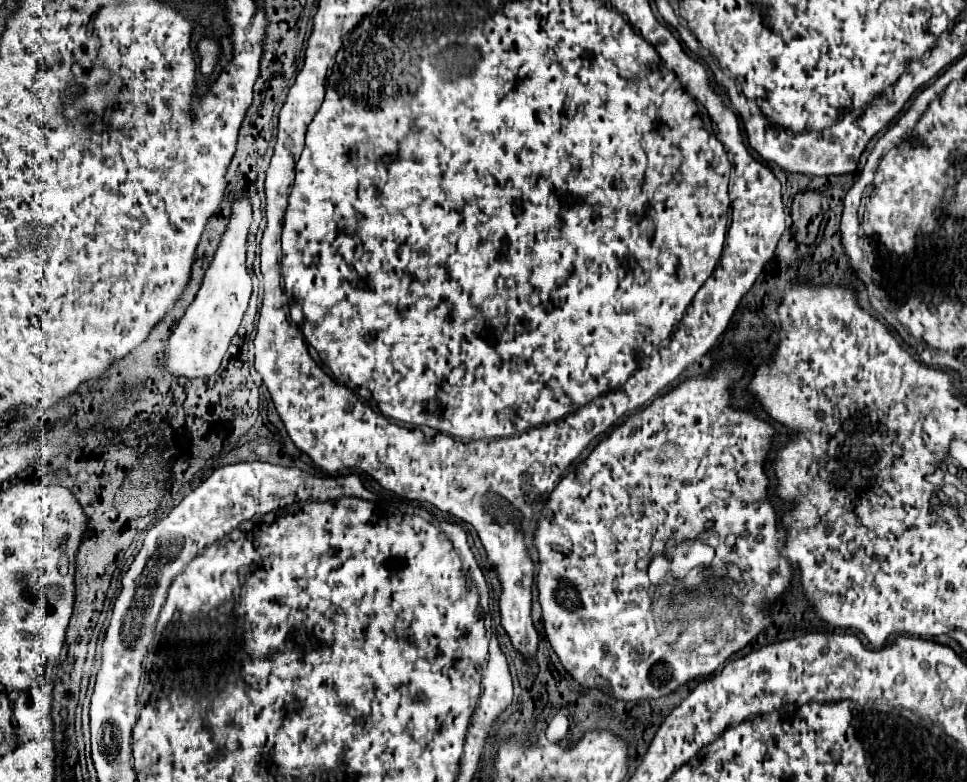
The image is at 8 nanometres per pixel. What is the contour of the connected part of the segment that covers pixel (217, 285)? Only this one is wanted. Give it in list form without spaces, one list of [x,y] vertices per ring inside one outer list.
[[[242,197],[232,203],[230,223],[220,239],[220,245],[214,253],[214,259],[204,275],[202,287],[186,309],[184,317],[176,323],[172,337],[168,339],[166,367],[170,373],[182,377],[208,377],[216,373],[222,363],[222,357],[230,345],[230,339],[236,335],[242,315],[248,307],[252,295],[252,279],[246,271],[246,239],[252,223],[252,203],[248,197]]]

